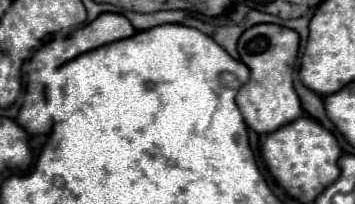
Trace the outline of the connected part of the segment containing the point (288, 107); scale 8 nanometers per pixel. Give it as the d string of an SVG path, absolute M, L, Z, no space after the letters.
M257 24L241 34L237 50L241 62L247 64L251 70L249 82L241 86L237 92L237 106L245 118L245 124L253 128L257 134L267 134L303 116L299 96L293 90L293 68L291 68L299 52L299 34L291 28L277 24Z

